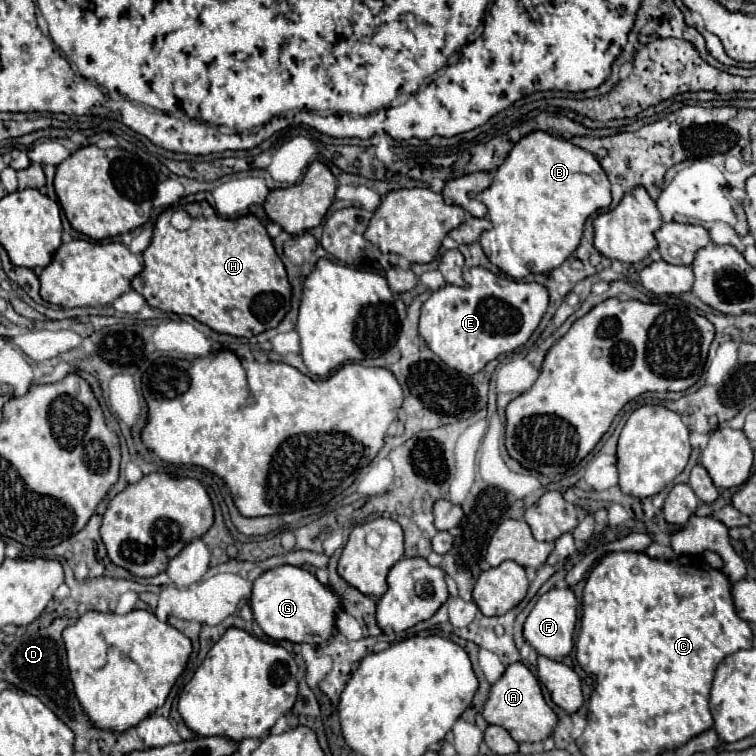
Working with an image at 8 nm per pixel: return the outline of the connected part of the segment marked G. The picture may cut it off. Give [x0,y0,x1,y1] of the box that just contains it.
[250,565,342,647]

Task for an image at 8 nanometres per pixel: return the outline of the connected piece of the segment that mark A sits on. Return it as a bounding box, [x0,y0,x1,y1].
[482,661,558,743]

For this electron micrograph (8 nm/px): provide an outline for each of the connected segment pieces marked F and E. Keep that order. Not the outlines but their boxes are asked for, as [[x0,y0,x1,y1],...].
[[524,589,576,659],[420,267,548,375]]

